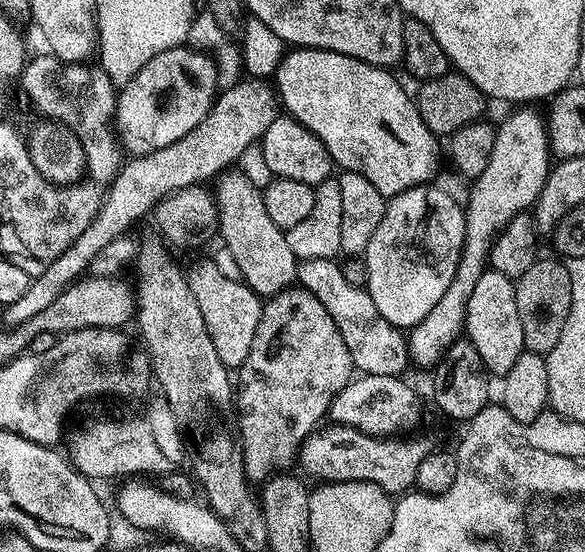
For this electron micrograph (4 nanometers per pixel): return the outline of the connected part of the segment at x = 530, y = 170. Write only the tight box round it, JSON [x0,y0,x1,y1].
[407,107,554,367]

